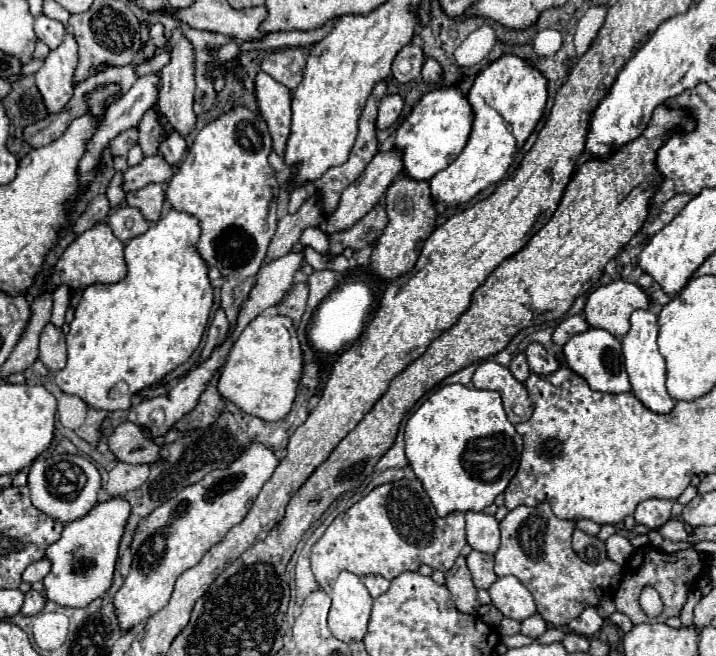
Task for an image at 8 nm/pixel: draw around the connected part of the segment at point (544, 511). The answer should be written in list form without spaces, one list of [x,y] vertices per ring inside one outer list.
[[[548,504],[536,508],[518,506],[500,522],[502,544],[494,554],[494,572],[496,576],[514,576],[518,578],[534,596],[538,614],[554,624],[564,626],[572,618],[580,616],[588,606],[596,606],[610,586],[612,576],[622,572],[612,560],[604,560],[602,566],[586,564],[576,556],[570,544],[570,534],[574,532],[574,522],[560,520],[554,516]]]

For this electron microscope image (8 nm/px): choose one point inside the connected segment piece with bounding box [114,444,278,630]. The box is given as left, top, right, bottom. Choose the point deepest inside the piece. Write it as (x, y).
(174, 538)

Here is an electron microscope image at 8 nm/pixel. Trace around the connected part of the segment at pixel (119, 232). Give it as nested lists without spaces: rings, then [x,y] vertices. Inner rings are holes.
[[[122,206],[114,212],[110,212],[108,216],[108,226],[112,228],[114,236],[120,242],[128,242],[140,234],[144,234],[148,230],[148,222],[144,220],[144,216],[140,214],[138,208],[130,208],[130,206]]]

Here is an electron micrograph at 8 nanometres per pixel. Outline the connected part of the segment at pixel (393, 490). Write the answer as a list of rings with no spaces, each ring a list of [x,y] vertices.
[[[402,478],[382,484],[328,526],[312,548],[312,572],[322,588],[332,586],[342,570],[356,576],[380,574],[386,580],[394,580],[406,570],[416,572],[420,564],[448,572],[466,544],[464,526],[462,512],[452,512],[446,518],[436,514],[420,480]]]

